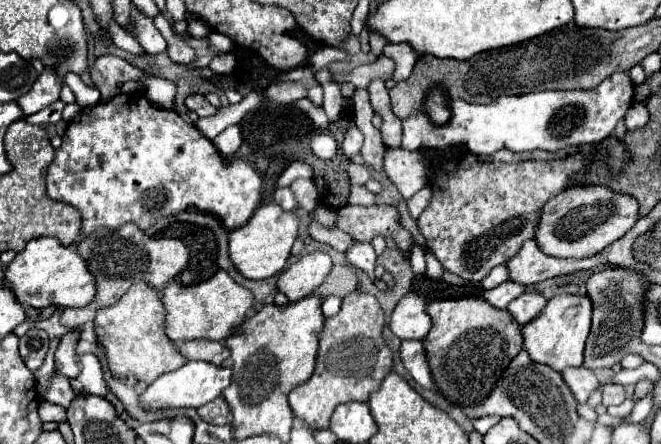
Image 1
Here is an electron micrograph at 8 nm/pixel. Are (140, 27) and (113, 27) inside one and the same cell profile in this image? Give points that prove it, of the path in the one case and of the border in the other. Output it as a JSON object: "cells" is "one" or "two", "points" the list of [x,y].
{"cells":"two","points":[[125,27],[125,32],[127,32],[129,36],[133,36],[133,38],[135,38],[135,40],[137,40],[137,42],[141,44],[146,54]]}

